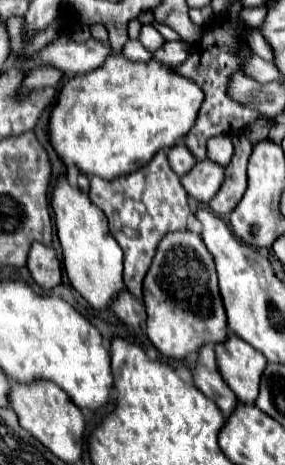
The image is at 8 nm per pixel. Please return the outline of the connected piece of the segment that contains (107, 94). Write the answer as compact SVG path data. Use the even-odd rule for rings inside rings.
M119 53L109 57L99 69L77 75L65 83L49 119L51 145L67 167L77 165L79 171L89 177L99 175L103 179L115 179L141 169L141 165L147 165L157 149L171 149L177 141L185 139L189 129L197 123L197 113L203 99L205 93L201 87L195 81L175 73L169 65L157 59L147 63L131 61Z

